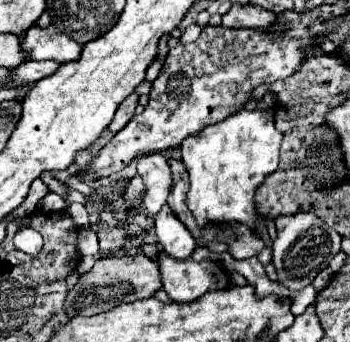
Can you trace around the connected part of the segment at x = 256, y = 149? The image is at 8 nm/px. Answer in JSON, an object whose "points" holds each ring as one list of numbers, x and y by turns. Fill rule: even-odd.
{"points":[[238,110,220,124,208,126,202,132,184,138,182,162,190,176,190,190,186,196,188,210,196,222,246,222,250,228,256,224,254,192,266,174,278,168,278,150,282,134,274,126,274,110]]}

